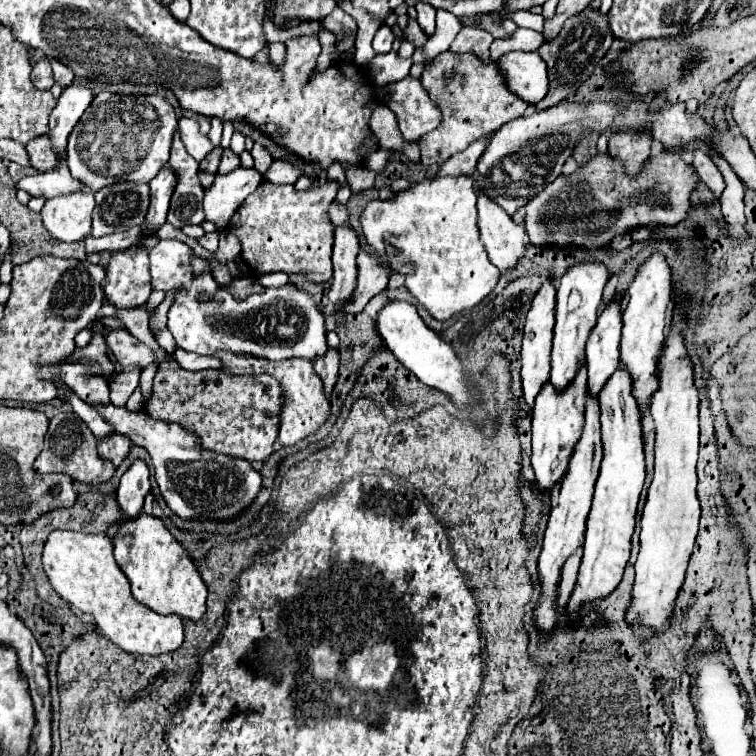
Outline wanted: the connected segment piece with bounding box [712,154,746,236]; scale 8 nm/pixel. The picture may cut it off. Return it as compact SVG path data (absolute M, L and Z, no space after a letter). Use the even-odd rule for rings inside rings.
M712 156L714 164L718 166L718 170L722 170L726 188L720 196L720 204L722 204L722 216L728 222L730 234L732 236L742 236L742 226L746 222L744 218L744 186L742 180L736 176L734 170L730 170L730 164L724 162L722 156Z

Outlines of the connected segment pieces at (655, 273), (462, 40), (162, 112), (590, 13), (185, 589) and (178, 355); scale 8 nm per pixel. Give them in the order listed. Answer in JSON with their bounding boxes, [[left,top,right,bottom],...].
[[620,252,674,410],[450,28,492,62],[66,92,178,192],[538,4,614,108],[110,516,206,620],[174,347,222,371]]

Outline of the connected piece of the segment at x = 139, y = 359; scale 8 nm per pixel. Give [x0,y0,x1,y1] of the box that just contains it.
[90,320,156,368]

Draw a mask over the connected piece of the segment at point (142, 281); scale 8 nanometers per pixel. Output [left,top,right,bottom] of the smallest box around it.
[102,246,152,308]

